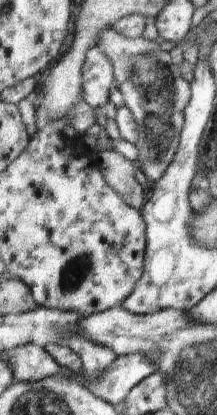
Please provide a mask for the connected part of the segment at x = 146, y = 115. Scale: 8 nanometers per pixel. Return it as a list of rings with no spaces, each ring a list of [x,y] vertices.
[[[108,27],[97,45],[113,60],[125,104],[140,122],[140,140],[137,142],[141,152],[140,168],[146,180],[156,184],[163,179],[179,150],[187,121],[186,109],[193,97],[192,82],[182,76],[179,66],[172,64],[169,52],[145,36],[130,38],[118,29]]]

